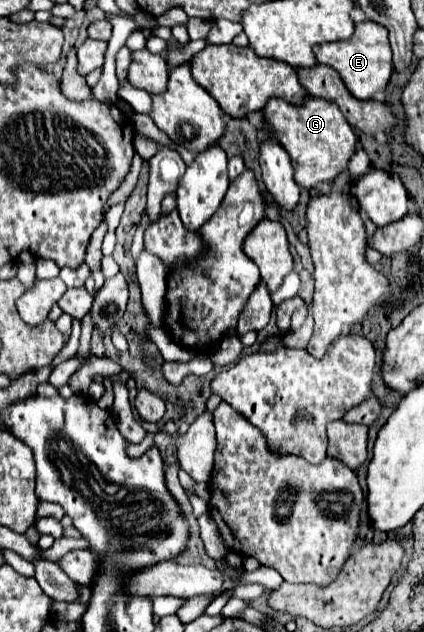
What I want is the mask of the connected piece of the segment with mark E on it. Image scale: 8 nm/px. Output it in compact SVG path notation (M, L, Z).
M373 21L357 23L353 35L347 41L323 43L323 45L319 45L319 49L315 47L315 57L317 57L317 63L329 65L331 69L335 69L339 73L339 77L343 79L345 87L349 89L349 93L353 93L353 97L357 97L359 101L367 101L377 91L383 91L387 87L391 71L393 71L387 29Z

